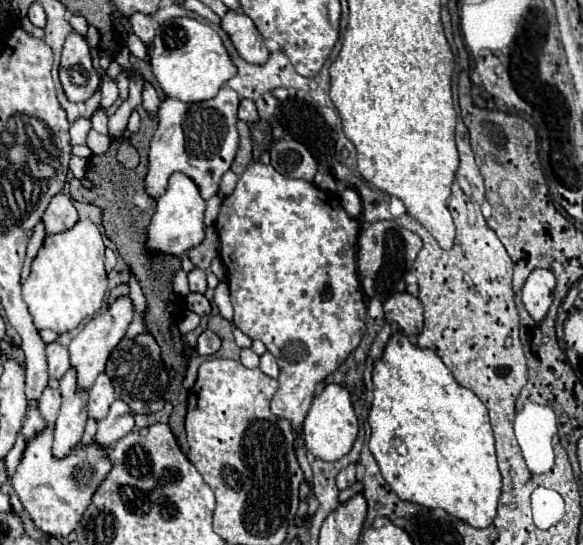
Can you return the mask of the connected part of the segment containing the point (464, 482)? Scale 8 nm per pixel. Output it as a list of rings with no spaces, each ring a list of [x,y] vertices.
[[[395,332],[385,346],[381,360],[372,373],[375,384],[369,409],[369,450],[377,460],[383,478],[391,490],[407,502],[425,506],[429,510],[443,508],[447,514],[471,524],[473,528],[487,528],[495,514],[501,496],[501,472],[497,468],[493,430],[485,404],[469,390],[457,384],[451,370],[433,350],[413,346],[403,332]]]

